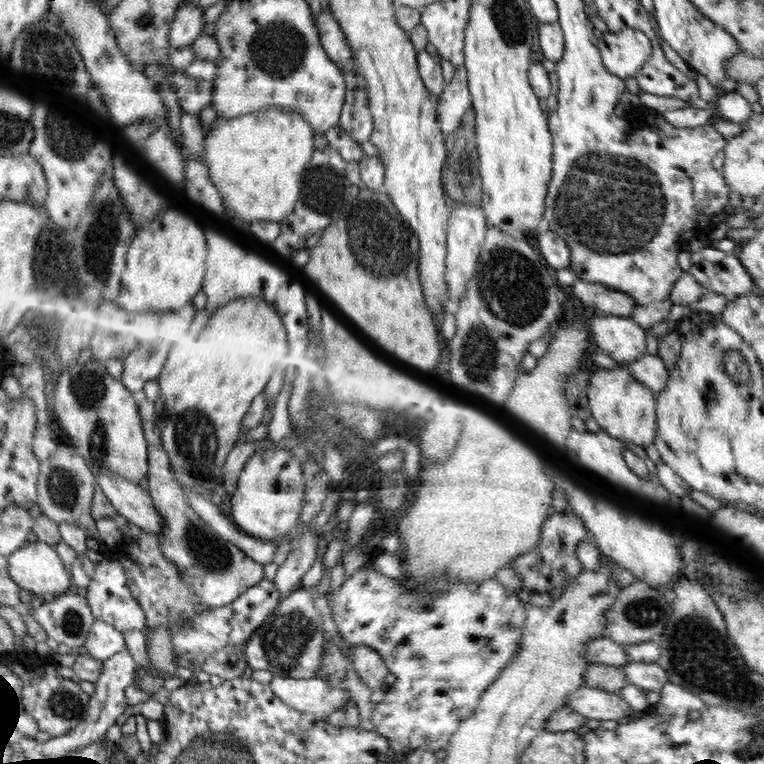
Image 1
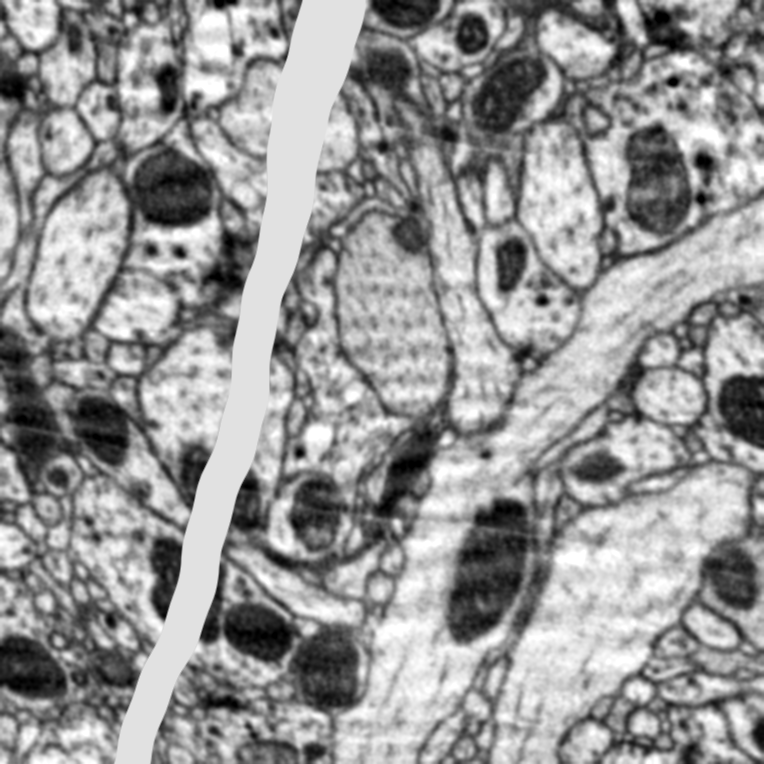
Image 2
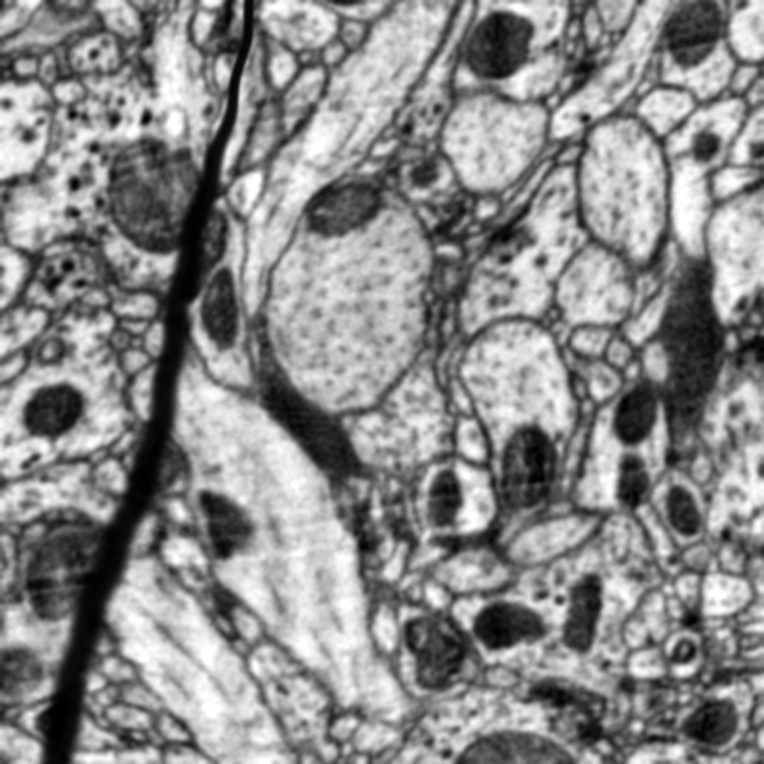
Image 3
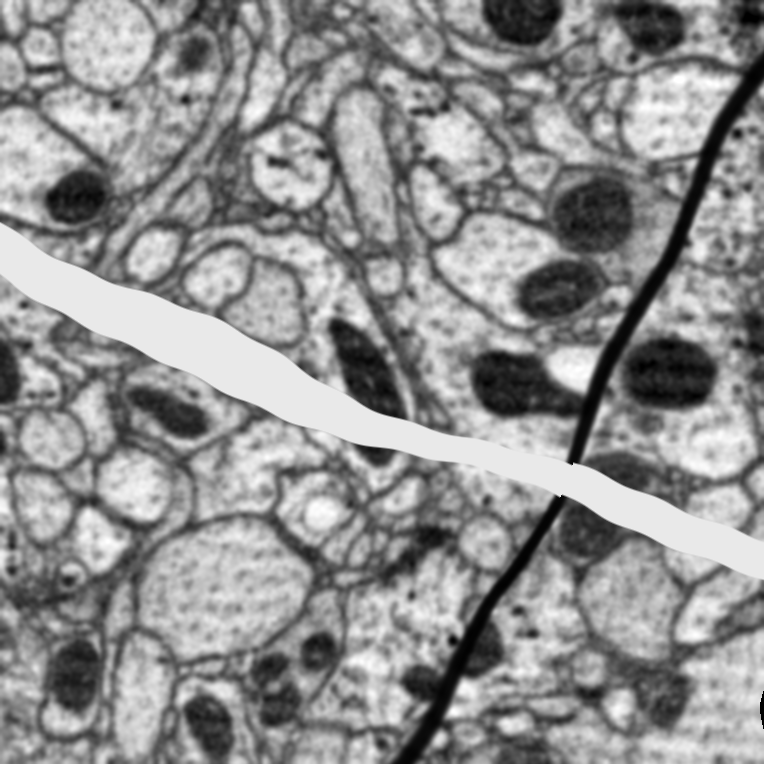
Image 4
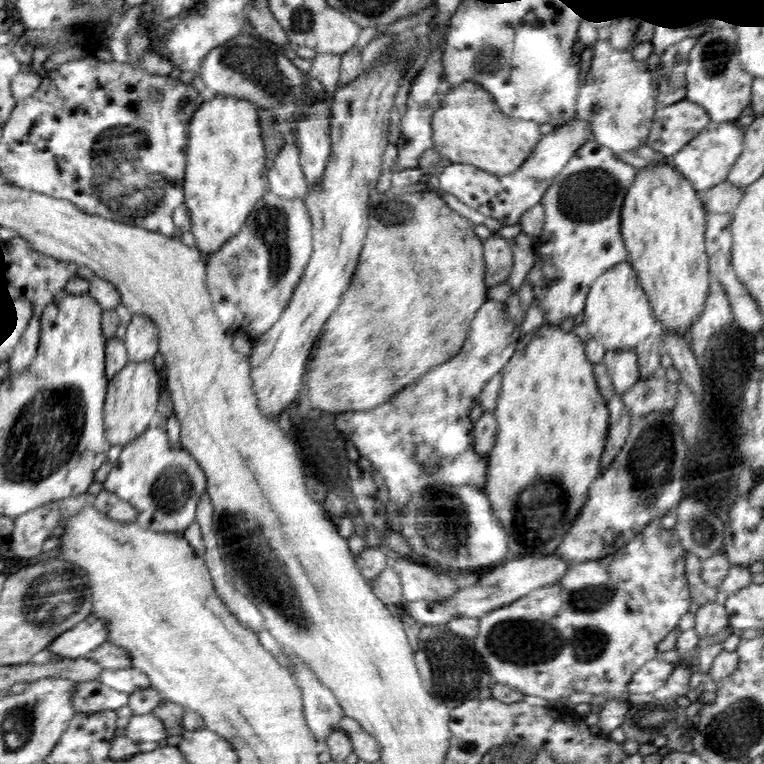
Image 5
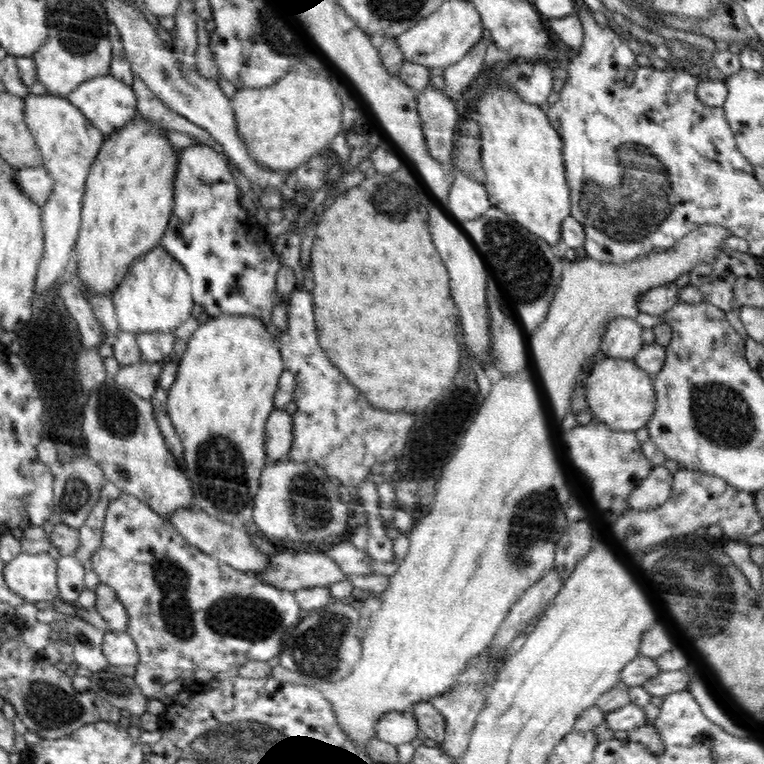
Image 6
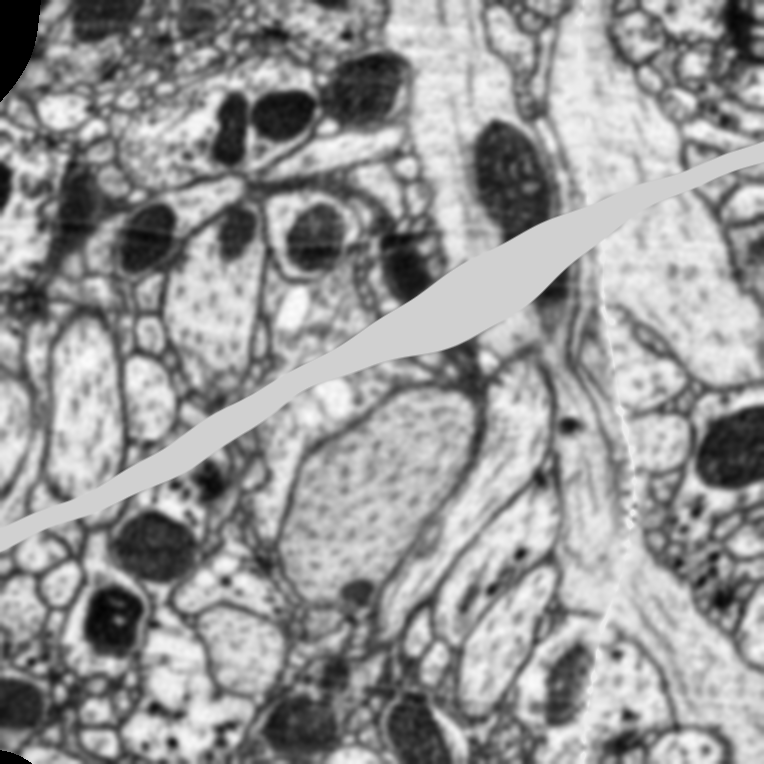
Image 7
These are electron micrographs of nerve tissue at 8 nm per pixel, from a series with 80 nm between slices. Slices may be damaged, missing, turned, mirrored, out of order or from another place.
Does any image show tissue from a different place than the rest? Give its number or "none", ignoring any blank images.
4

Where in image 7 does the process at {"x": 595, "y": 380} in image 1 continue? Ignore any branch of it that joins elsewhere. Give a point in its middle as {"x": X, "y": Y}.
{"x": 660, "y": 441}

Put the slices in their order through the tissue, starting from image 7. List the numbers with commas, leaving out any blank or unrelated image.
7, 2, 5, 6, 3, 1

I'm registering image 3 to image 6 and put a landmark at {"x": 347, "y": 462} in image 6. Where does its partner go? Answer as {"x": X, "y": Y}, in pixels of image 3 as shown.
{"x": 407, "y": 458}

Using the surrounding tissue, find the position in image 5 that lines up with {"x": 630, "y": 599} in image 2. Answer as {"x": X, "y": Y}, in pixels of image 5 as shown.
{"x": 152, "y": 614}

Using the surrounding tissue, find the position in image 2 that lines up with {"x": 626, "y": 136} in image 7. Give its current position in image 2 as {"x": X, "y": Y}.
{"x": 594, "y": 642}

